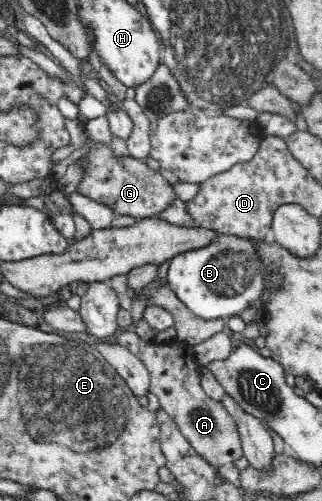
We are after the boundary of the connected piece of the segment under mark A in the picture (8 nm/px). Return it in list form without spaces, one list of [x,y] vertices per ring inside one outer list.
[[[133,328],[122,329],[116,335],[116,344],[122,345],[128,349],[149,371],[149,391],[157,395],[160,408],[173,418],[178,429],[184,434],[184,437],[190,442],[190,445],[196,450],[210,465],[219,468],[227,463],[234,463],[243,455],[243,449],[240,443],[240,436],[236,429],[236,422],[232,419],[223,403],[216,401],[204,391],[200,381],[200,365],[194,358],[193,347],[186,341],[177,340],[174,342],[156,343],[153,341],[146,343],[136,334]]]

